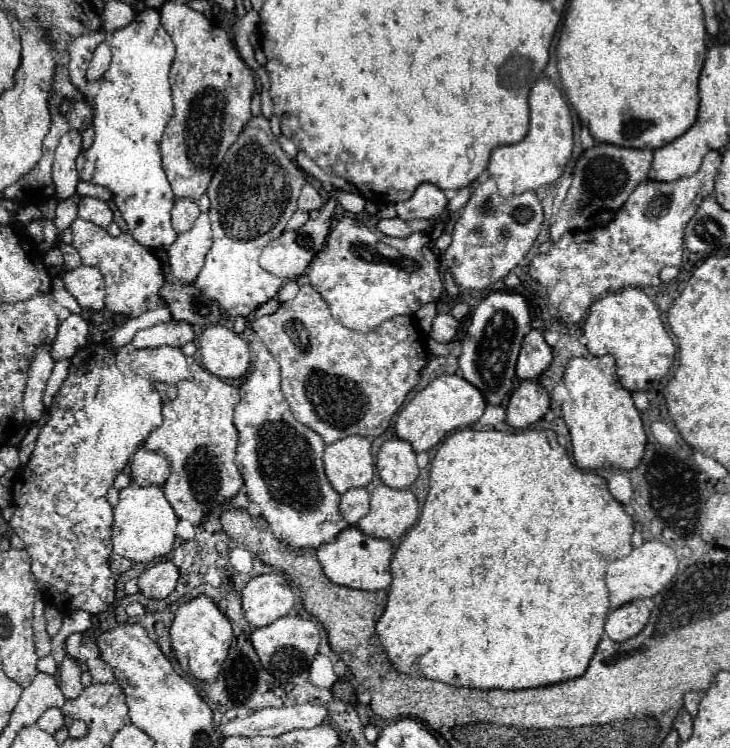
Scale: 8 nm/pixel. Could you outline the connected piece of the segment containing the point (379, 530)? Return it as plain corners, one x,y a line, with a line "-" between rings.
380,482
372,492
370,512
360,518
358,528
368,536
394,540
402,536
420,516
418,500
408,488
392,488

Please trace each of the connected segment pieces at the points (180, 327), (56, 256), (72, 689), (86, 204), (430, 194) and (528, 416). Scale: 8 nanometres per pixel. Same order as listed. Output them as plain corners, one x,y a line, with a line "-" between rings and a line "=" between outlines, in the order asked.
164,322
164,324
156,324
152,328
144,328
140,330
134,340
132,346
134,348
156,348
156,346
176,346
182,348
186,342
194,340
196,332
192,330
190,324
186,322
=
52,248
52,250
48,250
46,254
44,254
44,262
46,262
46,266
64,266
64,258
62,258
62,252
60,252
60,248
=
64,656
62,672
60,672
60,688
66,698
78,698
82,692
80,684
80,666
72,656
=
82,198
78,216
84,220
90,220
102,228
112,224
112,210
108,208
108,204
104,200
98,200
98,198
=
430,182
420,184
408,200
396,204
396,212
404,220
412,220
412,218
436,220
446,212
446,208
448,208
448,198
444,190
440,190
=
522,380
512,392
506,408
506,422
512,428
526,428
542,418
550,408
550,396
534,380

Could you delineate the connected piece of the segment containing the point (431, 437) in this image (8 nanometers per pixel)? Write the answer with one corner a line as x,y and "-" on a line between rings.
444,374
432,380
410,402
406,402
400,408
394,426
400,438
408,440
416,452
422,452
434,448
452,430
476,422
484,414
484,408
486,400
482,392
476,386
472,386
472,382
456,374

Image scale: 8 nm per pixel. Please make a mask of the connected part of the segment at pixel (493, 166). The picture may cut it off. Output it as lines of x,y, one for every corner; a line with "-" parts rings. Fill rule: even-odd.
548,78
536,80
530,90
530,132
516,144
498,146
492,150
488,172
498,184
502,196
522,194
526,190
536,190
544,184
552,184
564,172
572,148
574,148
574,130
572,130
572,114
570,106
560,92

